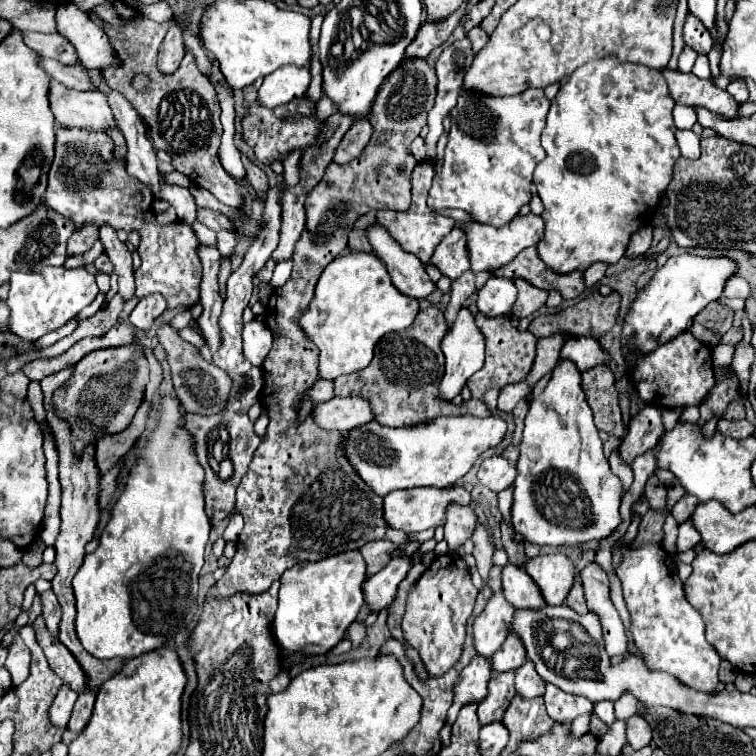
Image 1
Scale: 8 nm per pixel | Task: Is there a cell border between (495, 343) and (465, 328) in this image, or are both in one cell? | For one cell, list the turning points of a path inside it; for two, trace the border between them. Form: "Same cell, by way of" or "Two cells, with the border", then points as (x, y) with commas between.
Two cells, with the border (466, 385), (470, 376), (478, 372), (485, 362), (485, 340), (482, 332), (476, 326), (475, 316)

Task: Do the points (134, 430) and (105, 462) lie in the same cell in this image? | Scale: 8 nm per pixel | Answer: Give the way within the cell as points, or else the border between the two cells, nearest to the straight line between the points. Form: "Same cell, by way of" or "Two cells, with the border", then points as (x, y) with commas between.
Same cell, by way of (118, 447)

